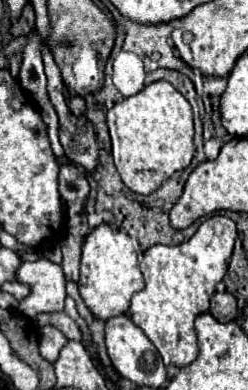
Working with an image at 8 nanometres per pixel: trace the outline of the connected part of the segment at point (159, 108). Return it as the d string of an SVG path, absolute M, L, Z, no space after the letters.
M164 80L124 98L108 110L112 156L122 182L136 194L152 194L174 172L184 170L194 156L194 126L188 100Z

